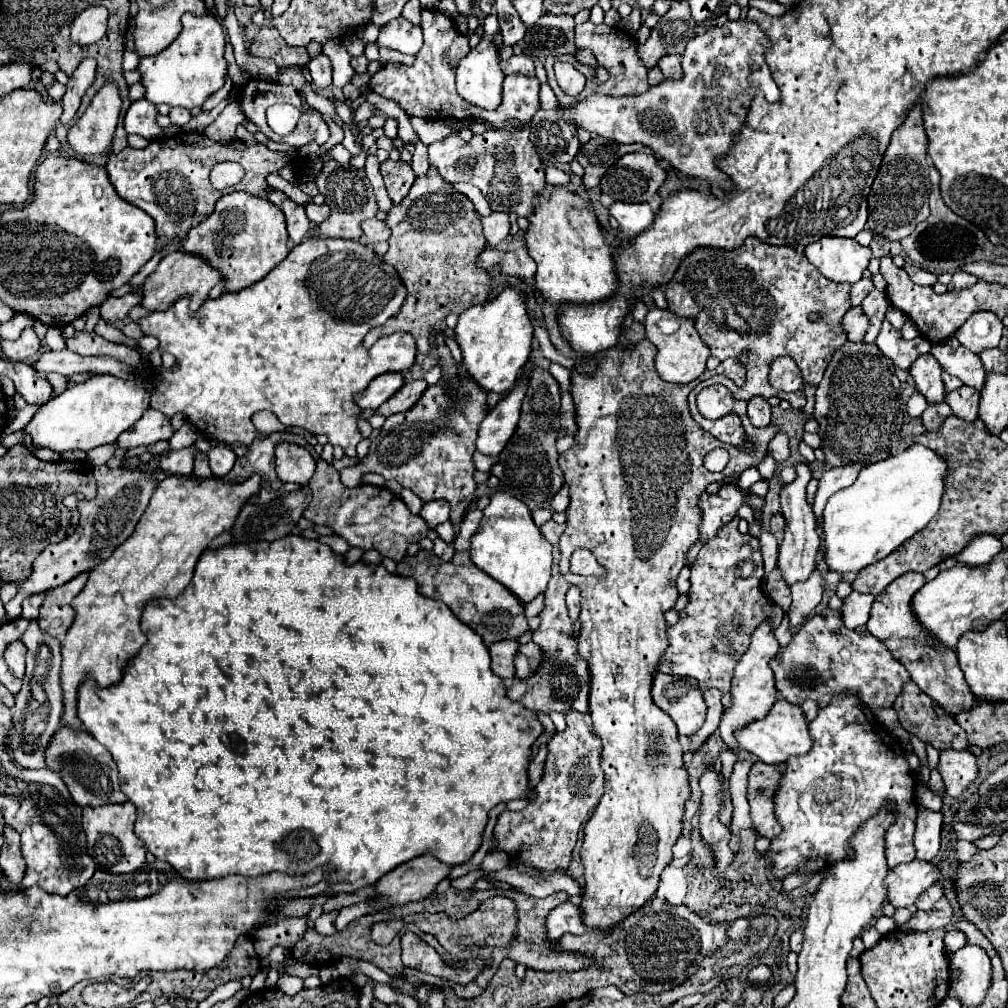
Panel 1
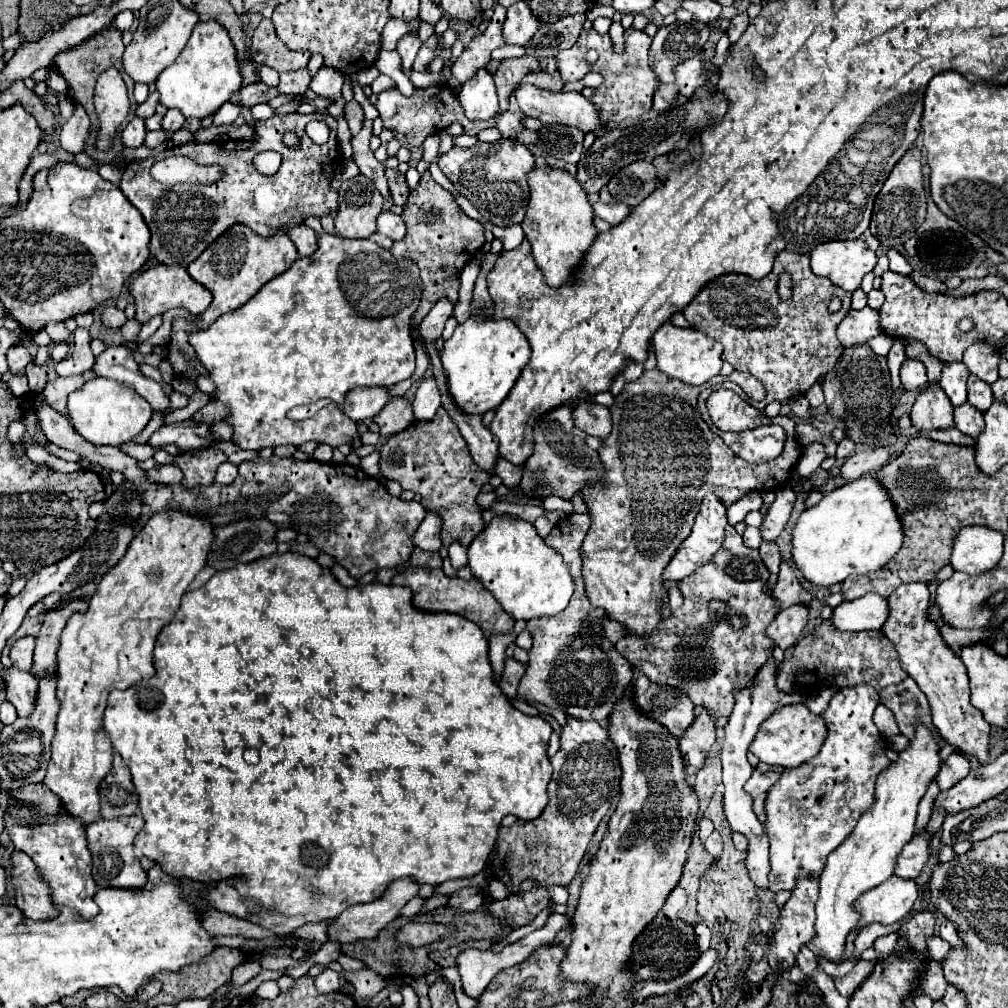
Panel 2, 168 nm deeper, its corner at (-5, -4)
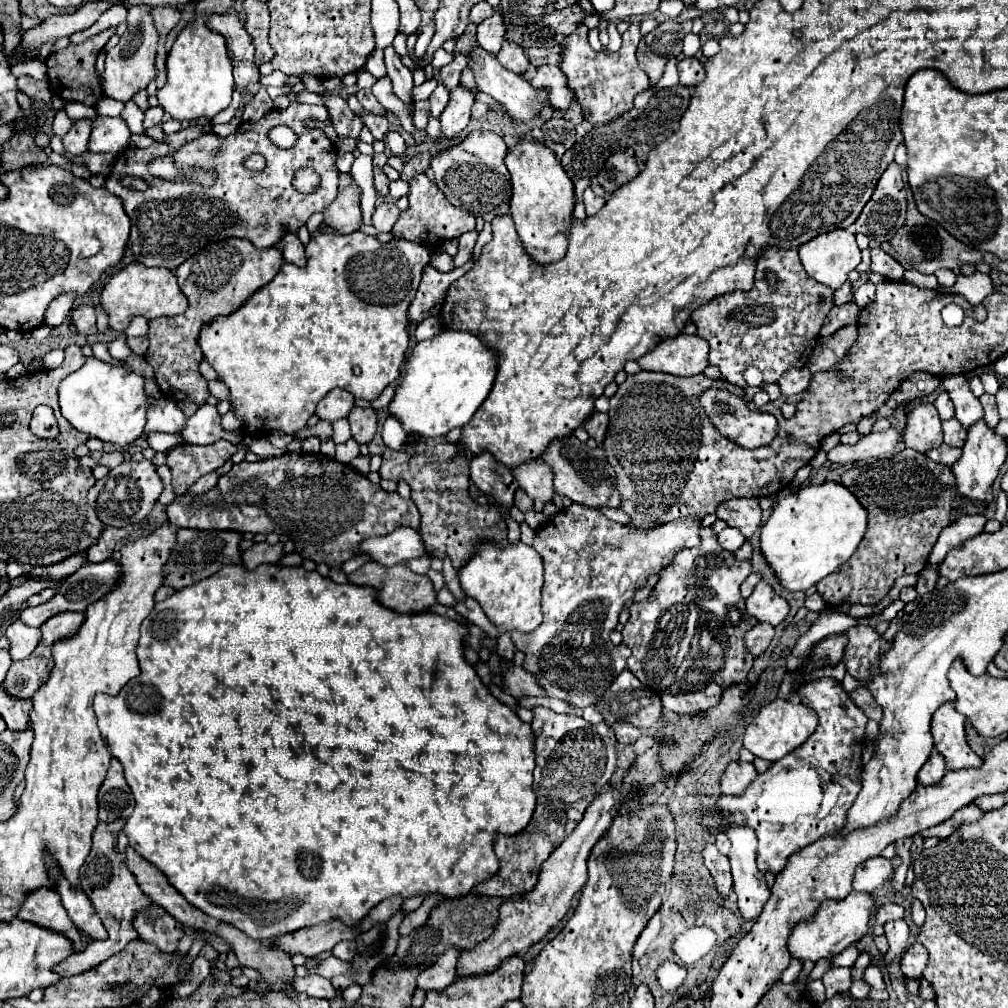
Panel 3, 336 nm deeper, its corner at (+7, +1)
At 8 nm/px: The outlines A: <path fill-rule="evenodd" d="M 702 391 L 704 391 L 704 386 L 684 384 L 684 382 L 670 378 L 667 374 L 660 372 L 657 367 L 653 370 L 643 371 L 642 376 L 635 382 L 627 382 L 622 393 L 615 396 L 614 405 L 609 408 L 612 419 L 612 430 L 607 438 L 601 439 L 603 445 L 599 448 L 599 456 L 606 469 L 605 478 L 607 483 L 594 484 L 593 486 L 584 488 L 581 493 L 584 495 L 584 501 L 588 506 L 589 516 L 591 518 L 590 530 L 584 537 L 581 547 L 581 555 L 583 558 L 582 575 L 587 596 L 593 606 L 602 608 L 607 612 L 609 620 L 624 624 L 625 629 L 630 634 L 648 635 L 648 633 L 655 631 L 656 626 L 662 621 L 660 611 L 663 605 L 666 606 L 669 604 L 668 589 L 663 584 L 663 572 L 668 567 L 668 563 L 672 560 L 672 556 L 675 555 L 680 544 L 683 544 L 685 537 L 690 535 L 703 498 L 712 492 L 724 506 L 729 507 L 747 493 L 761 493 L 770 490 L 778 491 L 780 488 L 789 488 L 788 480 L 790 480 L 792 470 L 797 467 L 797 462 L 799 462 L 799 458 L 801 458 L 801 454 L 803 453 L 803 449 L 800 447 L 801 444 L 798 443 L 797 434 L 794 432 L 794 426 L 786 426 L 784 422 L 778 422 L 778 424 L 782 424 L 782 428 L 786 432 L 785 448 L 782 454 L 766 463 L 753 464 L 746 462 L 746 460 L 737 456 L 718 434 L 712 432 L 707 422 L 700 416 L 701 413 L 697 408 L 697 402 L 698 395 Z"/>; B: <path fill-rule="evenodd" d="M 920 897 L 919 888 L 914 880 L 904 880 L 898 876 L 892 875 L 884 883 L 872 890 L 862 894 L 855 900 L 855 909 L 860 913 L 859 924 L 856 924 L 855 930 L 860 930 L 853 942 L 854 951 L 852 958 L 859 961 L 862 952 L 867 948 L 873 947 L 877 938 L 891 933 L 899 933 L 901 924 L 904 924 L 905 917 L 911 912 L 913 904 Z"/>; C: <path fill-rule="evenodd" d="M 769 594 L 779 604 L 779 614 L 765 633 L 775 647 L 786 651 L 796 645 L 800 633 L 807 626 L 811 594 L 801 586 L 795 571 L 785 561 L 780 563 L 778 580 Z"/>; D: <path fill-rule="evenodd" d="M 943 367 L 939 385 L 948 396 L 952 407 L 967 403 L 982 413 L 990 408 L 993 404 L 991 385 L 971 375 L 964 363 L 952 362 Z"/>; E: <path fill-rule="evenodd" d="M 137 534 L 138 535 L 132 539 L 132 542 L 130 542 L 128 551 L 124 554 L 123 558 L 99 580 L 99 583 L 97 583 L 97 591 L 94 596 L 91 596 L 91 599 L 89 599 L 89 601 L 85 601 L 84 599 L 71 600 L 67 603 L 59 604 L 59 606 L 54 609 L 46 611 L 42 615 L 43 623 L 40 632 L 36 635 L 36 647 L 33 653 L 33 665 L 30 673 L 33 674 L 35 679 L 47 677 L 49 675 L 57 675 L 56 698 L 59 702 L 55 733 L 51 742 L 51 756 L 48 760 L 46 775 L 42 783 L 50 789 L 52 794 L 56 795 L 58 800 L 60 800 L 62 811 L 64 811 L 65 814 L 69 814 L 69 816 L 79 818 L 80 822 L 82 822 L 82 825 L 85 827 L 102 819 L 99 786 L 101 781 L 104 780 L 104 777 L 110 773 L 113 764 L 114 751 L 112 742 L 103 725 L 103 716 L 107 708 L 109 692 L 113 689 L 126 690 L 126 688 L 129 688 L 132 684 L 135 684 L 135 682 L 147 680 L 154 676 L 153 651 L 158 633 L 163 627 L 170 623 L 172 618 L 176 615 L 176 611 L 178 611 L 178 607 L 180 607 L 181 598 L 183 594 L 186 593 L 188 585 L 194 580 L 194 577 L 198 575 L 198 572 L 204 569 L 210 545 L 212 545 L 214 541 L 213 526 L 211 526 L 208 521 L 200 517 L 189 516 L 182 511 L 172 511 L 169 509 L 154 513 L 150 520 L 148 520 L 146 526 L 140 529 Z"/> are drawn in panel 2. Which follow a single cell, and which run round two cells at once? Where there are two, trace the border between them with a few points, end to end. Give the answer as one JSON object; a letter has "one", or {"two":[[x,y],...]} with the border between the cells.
{"A":"one","B":{"two":[[903,920],[887,925],[874,922],[860,930]]},"C":{"two":[[807,606],[795,603],[779,611]]},"D":{"two":[[971,375],[966,381],[967,402]]},"E":{"two":[[89,601],[87,610],[75,612],[61,631],[56,653],[57,674]]}}

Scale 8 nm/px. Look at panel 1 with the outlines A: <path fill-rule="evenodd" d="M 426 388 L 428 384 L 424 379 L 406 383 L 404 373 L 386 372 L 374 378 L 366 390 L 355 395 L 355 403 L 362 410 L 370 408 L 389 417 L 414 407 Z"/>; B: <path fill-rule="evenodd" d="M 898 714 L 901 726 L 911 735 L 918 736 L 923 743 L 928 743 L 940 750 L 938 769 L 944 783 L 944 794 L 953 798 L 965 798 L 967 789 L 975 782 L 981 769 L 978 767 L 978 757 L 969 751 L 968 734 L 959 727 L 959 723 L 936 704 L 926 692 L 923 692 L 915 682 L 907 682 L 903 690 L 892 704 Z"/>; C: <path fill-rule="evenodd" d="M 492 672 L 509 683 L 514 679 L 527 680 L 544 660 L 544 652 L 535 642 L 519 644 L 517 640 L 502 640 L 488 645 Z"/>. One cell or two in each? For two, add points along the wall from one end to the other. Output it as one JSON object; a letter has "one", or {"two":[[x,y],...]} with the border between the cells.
{"A":{"two":[[405,382],[393,395],[375,409]]},"B":{"two":[[968,750],[966,748],[959,750],[950,748],[941,751]]},"C":{"two":[[520,645],[515,652],[513,661],[514,678]]}}

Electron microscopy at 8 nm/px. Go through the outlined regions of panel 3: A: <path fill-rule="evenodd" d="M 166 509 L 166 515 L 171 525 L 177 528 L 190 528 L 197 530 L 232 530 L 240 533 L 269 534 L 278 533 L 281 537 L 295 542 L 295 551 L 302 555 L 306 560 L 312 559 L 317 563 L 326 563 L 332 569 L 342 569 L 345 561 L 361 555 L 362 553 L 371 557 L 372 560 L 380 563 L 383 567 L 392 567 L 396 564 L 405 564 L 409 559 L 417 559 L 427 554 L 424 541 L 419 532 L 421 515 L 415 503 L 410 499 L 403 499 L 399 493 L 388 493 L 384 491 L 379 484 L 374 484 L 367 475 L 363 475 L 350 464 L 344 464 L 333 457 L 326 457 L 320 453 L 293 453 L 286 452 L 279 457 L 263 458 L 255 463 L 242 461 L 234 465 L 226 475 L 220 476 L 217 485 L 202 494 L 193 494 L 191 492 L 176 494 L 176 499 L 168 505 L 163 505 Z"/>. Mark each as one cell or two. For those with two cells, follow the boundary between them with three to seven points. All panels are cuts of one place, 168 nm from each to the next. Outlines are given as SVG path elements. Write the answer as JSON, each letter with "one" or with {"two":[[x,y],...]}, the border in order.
{"A":{"two":[[418,530],[411,526],[397,526],[388,534],[368,538],[361,545],[362,552]]}}

